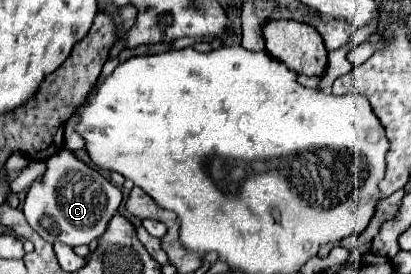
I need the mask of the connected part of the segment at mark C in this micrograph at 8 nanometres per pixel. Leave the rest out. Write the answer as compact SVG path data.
M63 148L47 160L47 172L43 178L31 184L23 204L23 214L31 228L47 242L79 246L91 244L105 232L107 222L121 204L121 198L121 190L111 180L81 162L71 150Z

